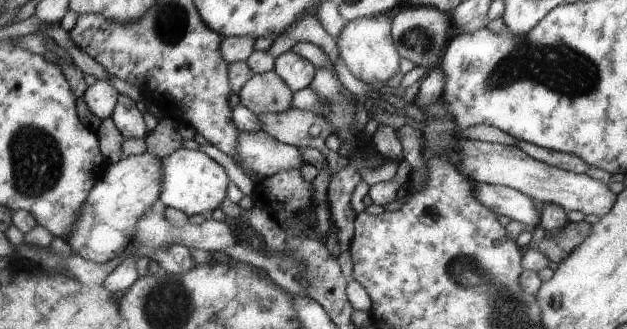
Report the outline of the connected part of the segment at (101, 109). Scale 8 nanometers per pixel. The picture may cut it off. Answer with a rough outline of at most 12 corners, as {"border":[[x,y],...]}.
{"border":[[96,80],[83,99],[94,116],[113,116],[120,94]]}

